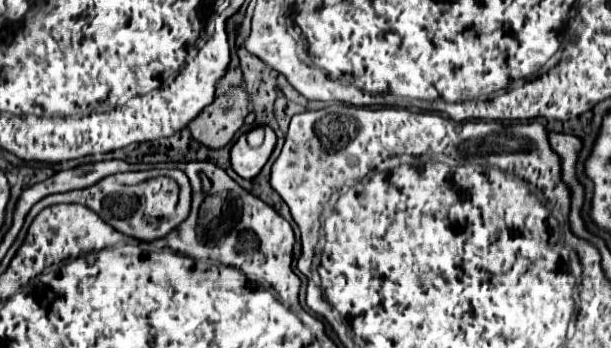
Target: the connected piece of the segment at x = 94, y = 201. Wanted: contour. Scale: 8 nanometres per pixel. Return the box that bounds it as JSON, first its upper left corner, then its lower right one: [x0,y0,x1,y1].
[26,177,178,241]

